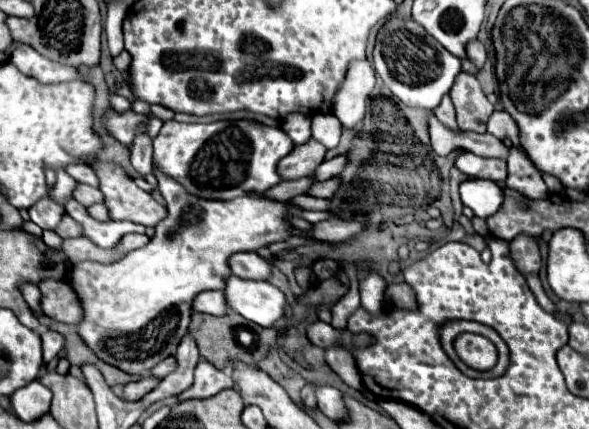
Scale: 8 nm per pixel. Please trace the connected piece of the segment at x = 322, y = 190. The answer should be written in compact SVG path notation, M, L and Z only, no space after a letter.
M331 177L331 179L327 179L327 181L315 183L309 193L315 195L315 197L325 197L325 199L329 199L331 195L335 195L335 189L339 189L339 177Z

